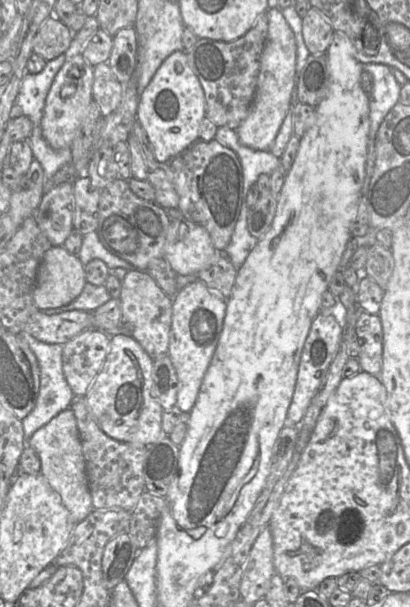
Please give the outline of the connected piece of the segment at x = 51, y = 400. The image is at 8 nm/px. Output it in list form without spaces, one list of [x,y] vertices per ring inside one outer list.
[[[27,330],[19,334],[28,344],[36,359],[40,369],[40,390],[36,405],[33,410],[23,419],[23,431],[26,440],[41,427],[49,423],[60,412],[69,409],[74,398],[74,394],[70,389],[63,373],[62,367],[62,347],[59,344],[46,344],[38,341]]]

